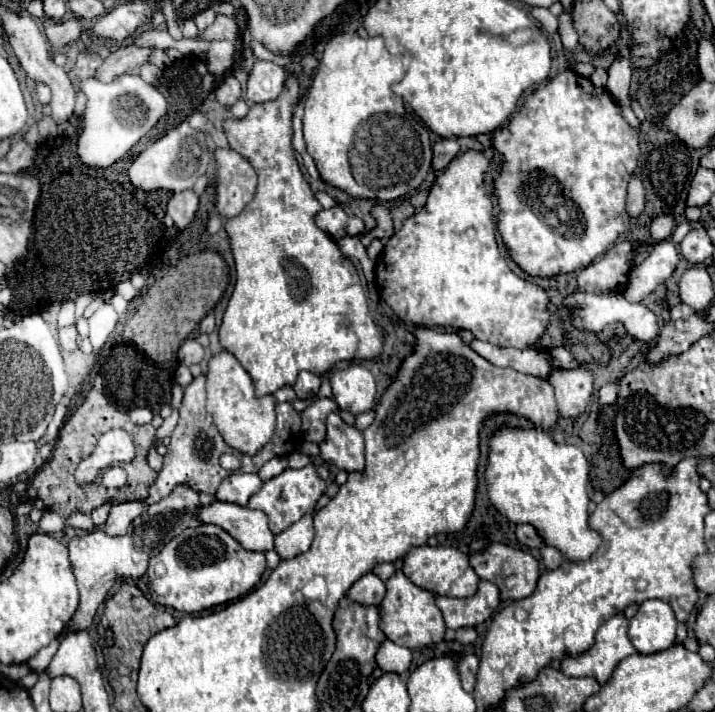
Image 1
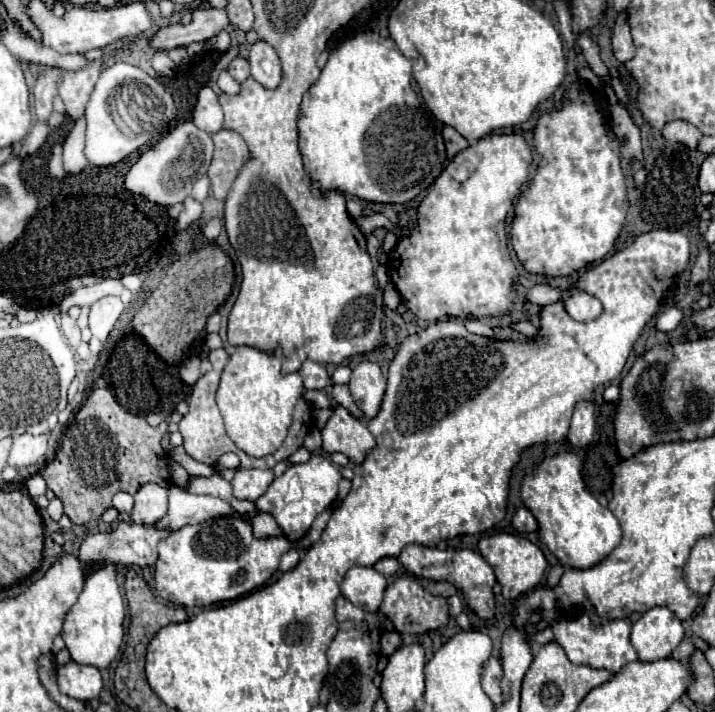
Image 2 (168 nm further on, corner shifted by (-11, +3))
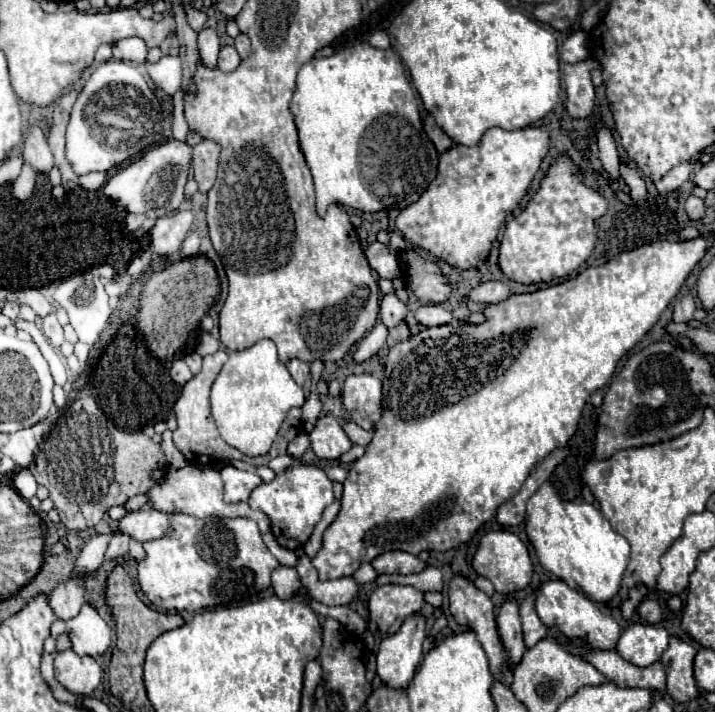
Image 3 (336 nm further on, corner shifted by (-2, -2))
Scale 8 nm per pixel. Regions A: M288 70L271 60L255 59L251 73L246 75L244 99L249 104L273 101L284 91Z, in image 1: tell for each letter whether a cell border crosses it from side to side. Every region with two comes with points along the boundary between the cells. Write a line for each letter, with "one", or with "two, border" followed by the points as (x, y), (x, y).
A: one

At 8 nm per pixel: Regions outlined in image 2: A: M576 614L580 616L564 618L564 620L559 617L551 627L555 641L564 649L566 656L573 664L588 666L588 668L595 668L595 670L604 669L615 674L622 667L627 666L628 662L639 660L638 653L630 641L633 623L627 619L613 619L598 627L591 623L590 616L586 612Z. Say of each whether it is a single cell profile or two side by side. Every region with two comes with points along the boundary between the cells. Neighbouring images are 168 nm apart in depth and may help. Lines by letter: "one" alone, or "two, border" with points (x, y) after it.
A: one

